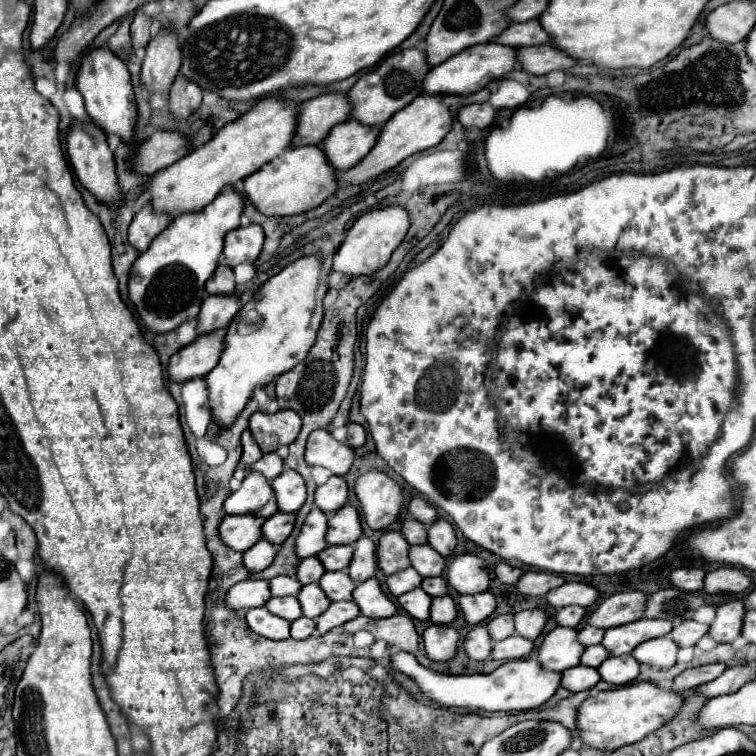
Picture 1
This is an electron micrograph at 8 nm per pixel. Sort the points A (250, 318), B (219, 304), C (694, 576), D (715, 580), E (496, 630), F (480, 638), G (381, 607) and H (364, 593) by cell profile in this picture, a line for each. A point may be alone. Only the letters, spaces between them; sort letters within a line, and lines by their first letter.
A
B
C
D
E
F
G H

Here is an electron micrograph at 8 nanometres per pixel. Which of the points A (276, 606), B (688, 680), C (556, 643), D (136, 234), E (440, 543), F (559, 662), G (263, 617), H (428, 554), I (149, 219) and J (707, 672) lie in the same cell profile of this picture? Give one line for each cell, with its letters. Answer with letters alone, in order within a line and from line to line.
A
B J
C F
D I
E
G
H

